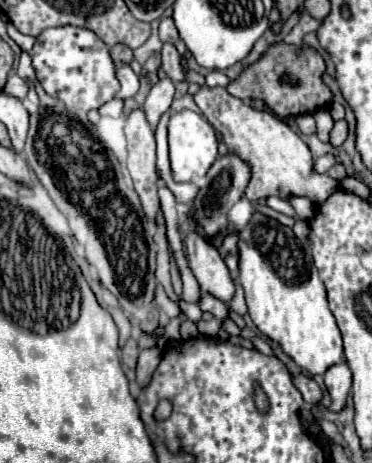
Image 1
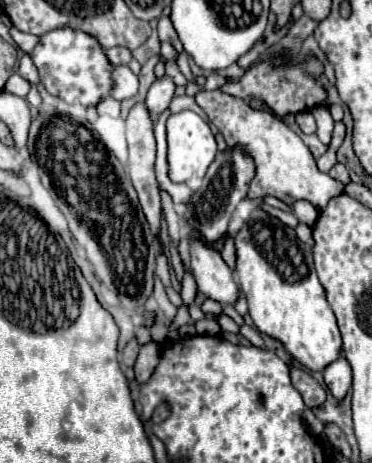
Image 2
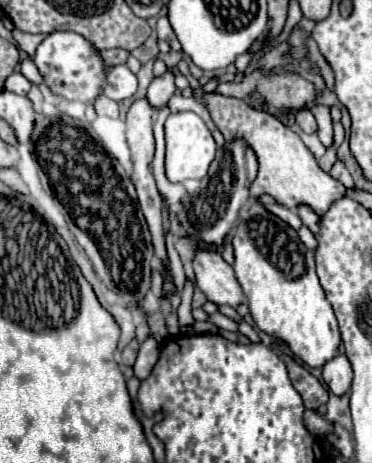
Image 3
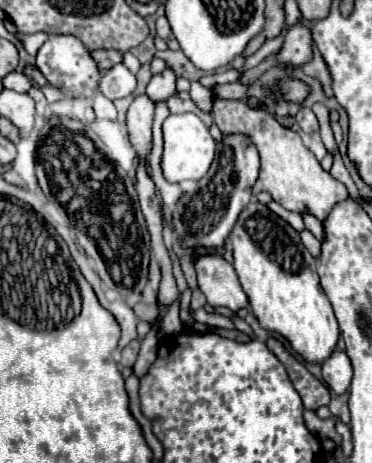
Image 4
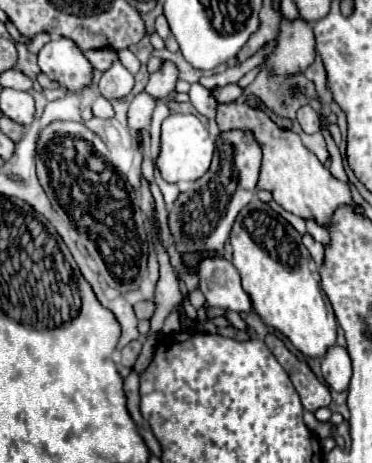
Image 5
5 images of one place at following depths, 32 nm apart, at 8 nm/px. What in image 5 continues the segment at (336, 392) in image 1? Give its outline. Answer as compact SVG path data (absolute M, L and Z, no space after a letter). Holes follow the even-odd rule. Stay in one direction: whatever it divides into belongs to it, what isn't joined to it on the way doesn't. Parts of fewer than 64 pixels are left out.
M332 346L328 350L322 360L322 376L334 392L344 392L348 388L352 378L352 366L346 348Z

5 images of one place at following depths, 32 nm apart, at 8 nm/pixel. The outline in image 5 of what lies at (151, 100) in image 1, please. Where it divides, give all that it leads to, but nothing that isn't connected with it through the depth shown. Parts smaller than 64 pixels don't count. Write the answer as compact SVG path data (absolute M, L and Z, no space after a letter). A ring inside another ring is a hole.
M164 62L164 66L150 74L150 82L146 86L146 92L154 98L154 100L160 100L160 98L168 98L174 94L174 86L176 86L176 80L178 80L178 70L172 62Z

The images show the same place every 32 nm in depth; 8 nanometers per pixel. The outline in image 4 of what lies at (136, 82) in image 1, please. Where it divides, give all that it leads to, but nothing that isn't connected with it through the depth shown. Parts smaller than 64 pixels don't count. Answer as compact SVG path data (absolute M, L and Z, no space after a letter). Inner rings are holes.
M116 64L104 72L100 82L100 92L106 98L110 100L126 98L132 96L134 90L136 90L136 76L124 64Z

